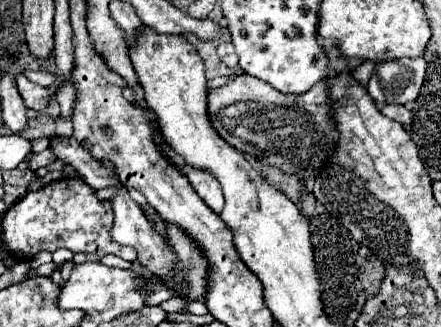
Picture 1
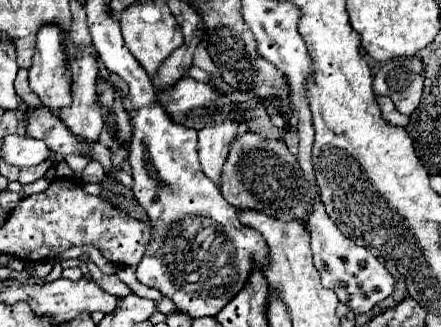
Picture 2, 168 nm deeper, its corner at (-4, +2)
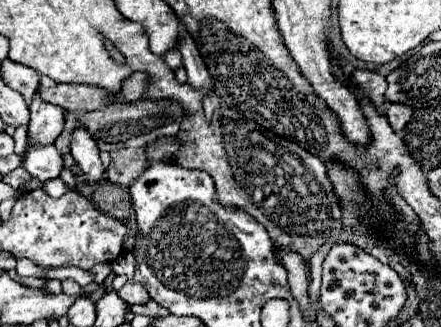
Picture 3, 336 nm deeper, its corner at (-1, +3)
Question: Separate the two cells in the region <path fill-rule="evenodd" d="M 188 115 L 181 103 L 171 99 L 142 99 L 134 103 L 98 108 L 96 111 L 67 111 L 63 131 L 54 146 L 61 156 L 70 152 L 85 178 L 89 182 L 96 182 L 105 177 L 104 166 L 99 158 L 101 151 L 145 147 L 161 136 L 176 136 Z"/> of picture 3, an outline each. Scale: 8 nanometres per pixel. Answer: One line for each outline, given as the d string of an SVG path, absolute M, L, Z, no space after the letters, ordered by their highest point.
M142 99L134 103L111 105L105 108L98 108L96 111L67 111L65 112L65 124L54 146L60 155L67 155L70 152L70 139L73 130L78 125L86 127L94 142L101 151L119 151L125 148L138 148L146 146L149 142L159 139L161 136L176 136L180 133L181 124L188 112L181 106L181 103L171 99Z
M78 125L73 130L70 139L70 153L89 182L100 181L105 177L104 166L99 158L99 146L85 126Z

